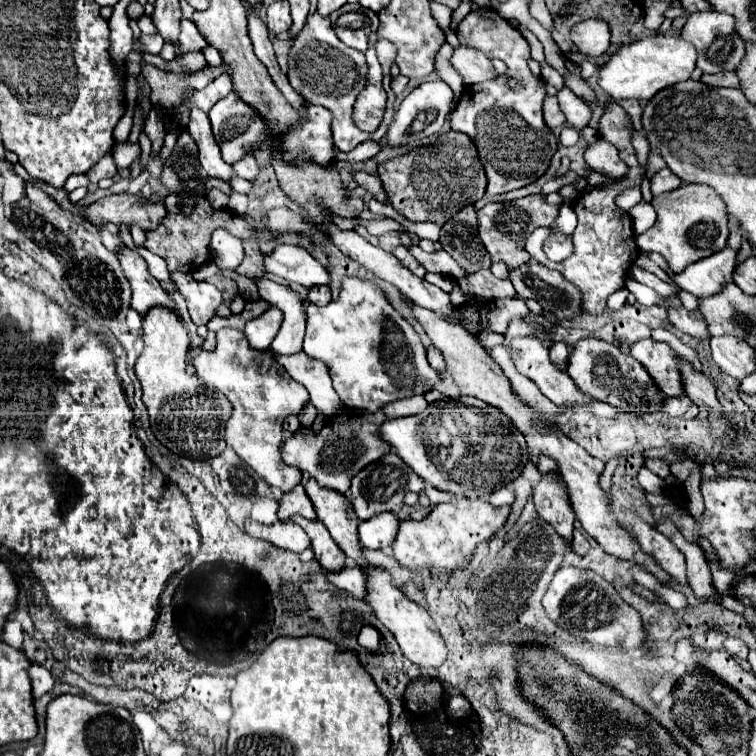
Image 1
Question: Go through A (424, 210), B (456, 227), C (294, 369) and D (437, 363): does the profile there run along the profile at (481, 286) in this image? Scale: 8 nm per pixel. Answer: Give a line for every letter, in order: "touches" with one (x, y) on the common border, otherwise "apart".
A: apart
B: touches (479, 270)
C: apart
D: apart

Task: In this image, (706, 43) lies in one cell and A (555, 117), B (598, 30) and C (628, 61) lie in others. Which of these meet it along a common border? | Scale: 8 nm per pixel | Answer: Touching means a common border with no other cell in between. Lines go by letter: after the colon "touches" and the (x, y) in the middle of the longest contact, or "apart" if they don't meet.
A: apart
B: apart
C: touches (691, 44)

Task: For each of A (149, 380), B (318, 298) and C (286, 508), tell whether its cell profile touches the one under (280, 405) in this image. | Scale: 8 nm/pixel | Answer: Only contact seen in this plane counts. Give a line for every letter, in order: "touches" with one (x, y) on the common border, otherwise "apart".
A: touches (225, 398)
B: apart
C: touches (292, 488)

